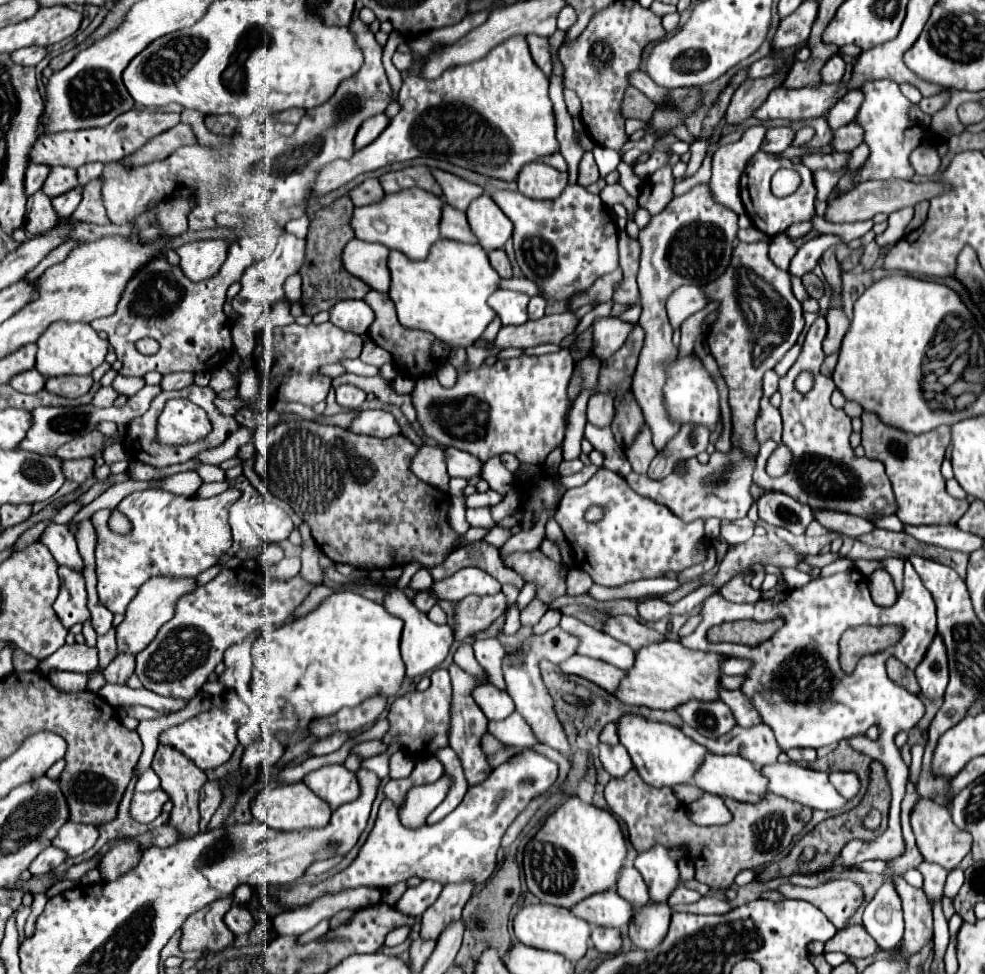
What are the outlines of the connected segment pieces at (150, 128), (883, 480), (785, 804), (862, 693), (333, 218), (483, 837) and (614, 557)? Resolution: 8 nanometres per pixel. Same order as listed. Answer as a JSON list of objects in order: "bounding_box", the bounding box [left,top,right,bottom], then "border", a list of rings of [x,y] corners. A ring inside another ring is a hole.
[{"bounding_box":[33,108,179,168],"border":[[[133,108],[121,116],[117,116],[105,128],[91,130],[75,130],[75,132],[59,132],[59,134],[41,134],[33,146],[33,164],[49,164],[49,166],[69,166],[79,168],[89,162],[115,162],[123,156],[133,154],[153,136],[173,128],[179,124],[177,112],[157,112],[157,110],[139,110]]]},{"bounding_box":[753,316,895,520],"border":[[[821,316],[809,328],[797,362],[779,380],[779,394],[781,394],[779,412],[783,416],[783,442],[793,452],[793,464],[791,464],[789,476],[781,476],[781,478],[767,476],[765,464],[771,452],[775,450],[775,442],[767,440],[761,444],[761,450],[755,462],[753,480],[755,484],[763,488],[779,490],[795,498],[797,502],[809,504],[811,508],[833,508],[833,510],[857,514],[867,520],[891,516],[895,514],[895,496],[891,492],[891,482],[885,474],[883,464],[879,460],[857,458],[853,454],[853,448],[849,444],[851,418],[843,410],[833,408],[833,404],[829,402],[835,390],[835,382],[819,372],[825,360],[825,354],[821,350],[821,342],[825,334],[827,334],[827,324],[825,324],[825,318]],[[805,370],[813,374],[815,384],[807,394],[799,394],[795,388],[795,380],[799,372],[805,372]]]},{"bounding_box":[607,770,813,890],"border":[[[629,770],[623,778],[609,780],[607,804],[611,812],[627,824],[629,842],[637,854],[647,852],[655,844],[665,848],[683,846],[687,860],[695,866],[695,878],[713,890],[727,890],[735,876],[745,868],[759,868],[777,860],[787,850],[793,836],[811,820],[813,812],[803,804],[781,800],[781,796],[773,794],[765,794],[765,798],[755,804],[725,798],[733,820],[725,826],[697,826],[687,818],[683,804],[675,798],[671,788],[653,788],[645,784],[635,770]]]},{"bounding_box":[679,562,935,866],"border":[[[905,562],[905,604],[893,604],[889,608],[875,606],[869,596],[865,576],[851,568],[847,572],[837,572],[827,578],[811,580],[803,588],[783,592],[771,602],[755,602],[755,604],[735,604],[725,600],[723,596],[711,596],[705,600],[701,616],[703,622],[699,628],[679,638],[679,642],[687,648],[697,648],[703,652],[729,652],[733,658],[749,658],[753,668],[747,672],[747,682],[741,690],[721,690],[721,700],[731,708],[737,718],[737,724],[743,728],[751,728],[763,722],[775,732],[777,742],[783,750],[789,748],[821,748],[833,742],[841,742],[847,738],[849,746],[857,752],[865,752],[865,756],[879,760],[885,766],[887,782],[891,786],[891,812],[889,812],[889,828],[873,842],[861,844],[859,840],[849,842],[835,866],[853,866],[865,860],[889,860],[897,858],[905,852],[901,824],[899,824],[899,806],[905,796],[905,782],[908,780],[909,767],[903,762],[899,748],[895,744],[895,736],[899,732],[909,732],[915,728],[924,716],[925,707],[921,699],[896,685],[887,678],[885,660],[889,656],[897,656],[909,668],[917,668],[925,658],[935,634],[935,604],[929,598],[929,590],[923,588],[919,574],[913,570],[911,562]],[[783,618],[785,623],[769,640],[757,646],[745,644],[713,644],[707,640],[707,632],[724,622],[733,620],[754,620],[760,623]],[[851,626],[903,626],[903,636],[897,644],[877,652],[867,654],[859,660],[855,672],[851,676],[843,674],[839,666],[839,638]],[[751,700],[753,704],[751,704]],[[879,724],[879,738],[869,740],[865,736],[867,728]],[[859,734],[859,736],[855,736]],[[901,772],[901,774],[897,774]]]},{"bounding_box":[299,196,369,316],"border":[[[339,196],[333,204],[319,208],[309,216],[305,262],[299,270],[303,278],[303,308],[305,308],[305,314],[309,316],[315,316],[317,312],[323,312],[323,310],[331,310],[337,302],[345,298],[365,298],[365,294],[369,292],[367,284],[351,276],[341,264],[341,252],[345,244],[353,240],[353,230],[349,228],[353,208],[355,206],[349,200],[349,196]]]},{"bounding_box":[259,750,557,910],"border":[[[525,750],[513,756],[509,762],[497,766],[489,780],[481,784],[469,786],[463,802],[441,822],[431,826],[421,826],[417,830],[409,830],[399,822],[397,808],[389,798],[381,802],[379,816],[375,826],[361,846],[357,858],[341,872],[329,876],[319,884],[293,884],[291,888],[265,886],[259,888],[259,898],[269,896],[273,902],[285,906],[287,910],[295,910],[301,906],[309,906],[325,894],[337,894],[343,890],[367,886],[367,888],[389,888],[397,882],[405,882],[413,876],[421,880],[435,880],[439,884],[457,884],[457,882],[473,882],[475,886],[489,880],[495,872],[495,856],[499,850],[499,842],[515,820],[513,812],[523,812],[529,802],[543,794],[557,780],[557,764],[533,750]]]},{"bounding_box":[555,470,707,586],"border":[[[599,470],[585,486],[567,490],[563,500],[559,502],[555,520],[561,526],[567,542],[571,544],[581,570],[585,570],[593,578],[593,582],[601,586],[623,586],[641,578],[663,578],[667,572],[683,572],[685,568],[699,564],[707,558],[707,550],[699,550],[699,542],[705,540],[705,520],[683,522],[681,518],[673,516],[669,508],[639,496],[635,490],[629,488],[625,478],[609,470]],[[593,502],[601,502],[601,506],[605,508],[605,516],[597,524],[585,522],[585,510]]]}]

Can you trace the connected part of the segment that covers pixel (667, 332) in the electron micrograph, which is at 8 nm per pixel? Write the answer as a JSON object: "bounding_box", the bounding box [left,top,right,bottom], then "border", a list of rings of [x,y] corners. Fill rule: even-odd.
{"bounding_box":[633,184,737,450],"border":[[[699,184],[691,188],[687,194],[673,198],[663,212],[653,216],[645,228],[639,230],[641,252],[641,268],[639,268],[639,292],[643,314],[639,318],[641,328],[645,330],[645,346],[639,356],[639,366],[633,380],[633,394],[643,410],[645,422],[653,432],[653,446],[657,450],[665,450],[667,442],[679,432],[679,424],[673,422],[665,408],[663,386],[667,380],[667,366],[673,356],[677,356],[677,348],[671,342],[673,328],[669,324],[665,302],[681,284],[709,284],[715,276],[721,276],[729,266],[733,240],[737,236],[737,214],[727,206],[713,200],[709,184]]]}

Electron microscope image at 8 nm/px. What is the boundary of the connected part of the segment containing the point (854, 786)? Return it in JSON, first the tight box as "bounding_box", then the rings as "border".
{"bounding_box":[829,772,859,800],"border":[[[831,772],[829,782],[835,786],[835,790],[845,796],[847,800],[853,798],[859,792],[859,778],[855,774],[845,774],[845,772]]]}

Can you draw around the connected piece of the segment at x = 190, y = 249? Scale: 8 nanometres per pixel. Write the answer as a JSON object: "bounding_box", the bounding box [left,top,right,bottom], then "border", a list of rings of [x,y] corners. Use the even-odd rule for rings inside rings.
{"bounding_box":[175,240,227,282],"border":[[[199,240],[175,250],[181,258],[179,268],[191,282],[203,282],[219,272],[227,258],[225,240]]]}

